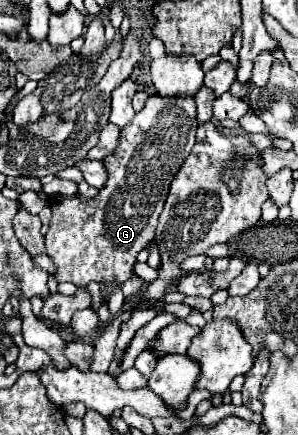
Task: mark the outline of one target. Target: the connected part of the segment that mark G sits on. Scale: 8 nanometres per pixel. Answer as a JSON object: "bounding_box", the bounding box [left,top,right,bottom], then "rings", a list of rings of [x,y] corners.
{"bounding_box":[45,95,197,293],"rings":[[[153,95],[147,99],[145,107],[133,117],[133,121],[121,129],[119,145],[115,151],[103,159],[107,169],[107,183],[97,193],[97,197],[87,199],[81,195],[55,195],[51,197],[51,211],[53,217],[49,221],[49,231],[45,235],[45,247],[49,257],[53,259],[57,273],[55,279],[75,283],[77,287],[87,285],[89,281],[105,283],[107,291],[111,293],[113,283],[123,285],[133,275],[135,257],[147,243],[155,237],[157,219],[163,211],[163,203],[167,199],[169,183],[177,175],[179,167],[191,153],[195,145],[195,131],[197,131],[197,111],[193,97],[161,97]]]}

